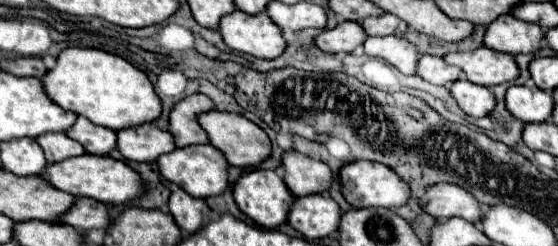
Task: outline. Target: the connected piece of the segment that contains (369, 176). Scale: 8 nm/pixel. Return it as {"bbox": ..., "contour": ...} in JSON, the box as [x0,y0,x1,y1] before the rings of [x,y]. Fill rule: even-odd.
{"bbox":[340,161,410,209],"contour":[[[354,161],[346,165],[340,171],[340,183],[342,183],[342,193],[346,201],[356,207],[386,207],[386,209],[398,209],[408,203],[410,199],[410,187],[404,179],[400,179],[392,169],[388,169],[384,163],[374,163],[374,161]]]}

